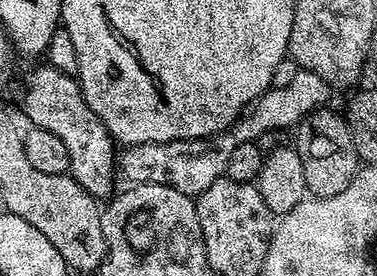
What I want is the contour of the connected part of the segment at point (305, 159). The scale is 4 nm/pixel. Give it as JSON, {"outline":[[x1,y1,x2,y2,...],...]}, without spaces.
{"outline":[[323,106,317,112,310,113,296,128,296,133,298,132,296,147,300,154,300,163,304,165,306,191,314,198,335,196,348,190,348,182,352,182,360,167,345,115,338,113,337,116,328,109,329,107]]}

